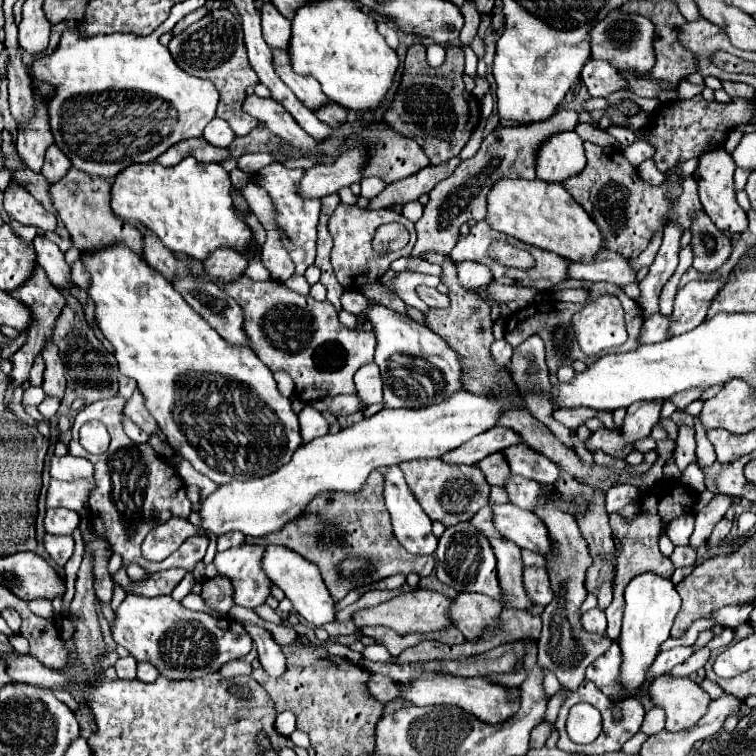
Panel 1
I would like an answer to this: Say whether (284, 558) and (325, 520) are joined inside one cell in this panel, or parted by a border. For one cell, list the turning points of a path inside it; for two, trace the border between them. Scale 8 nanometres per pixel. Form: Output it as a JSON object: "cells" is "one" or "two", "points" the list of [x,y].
{"cells":"two","points":[[266,547],[270,545],[285,546],[285,548],[293,550],[294,553],[300,554],[306,561],[313,562],[314,565],[318,566],[329,592]]}

